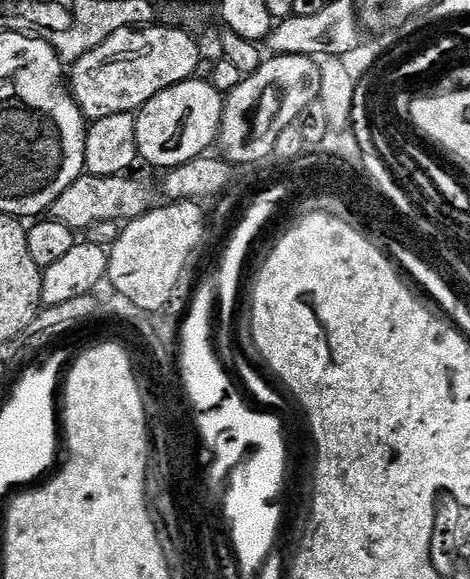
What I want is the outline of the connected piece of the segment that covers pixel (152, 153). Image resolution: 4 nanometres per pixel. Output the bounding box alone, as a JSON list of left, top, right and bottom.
[136,80,225,168]

